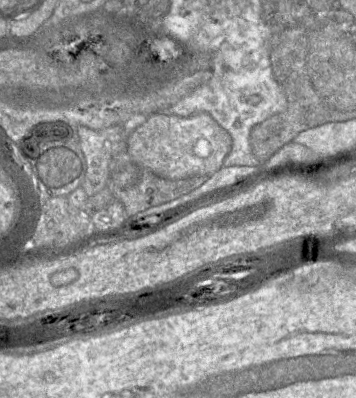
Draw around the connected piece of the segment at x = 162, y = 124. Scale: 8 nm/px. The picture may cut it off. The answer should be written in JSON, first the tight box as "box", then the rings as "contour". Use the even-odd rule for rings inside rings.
{"box":[127,113,231,180],"contour":[[[155,113],[136,126],[127,139],[127,153],[135,163],[171,180],[212,175],[223,166],[231,147],[230,134],[207,113],[190,117]]]}

